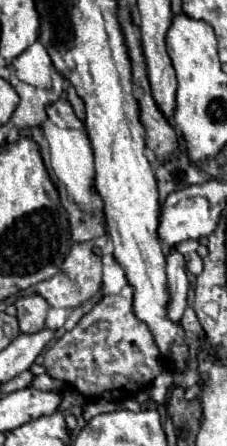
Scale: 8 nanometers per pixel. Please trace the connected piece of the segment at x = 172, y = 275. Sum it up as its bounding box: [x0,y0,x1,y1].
[167,249,187,323]

